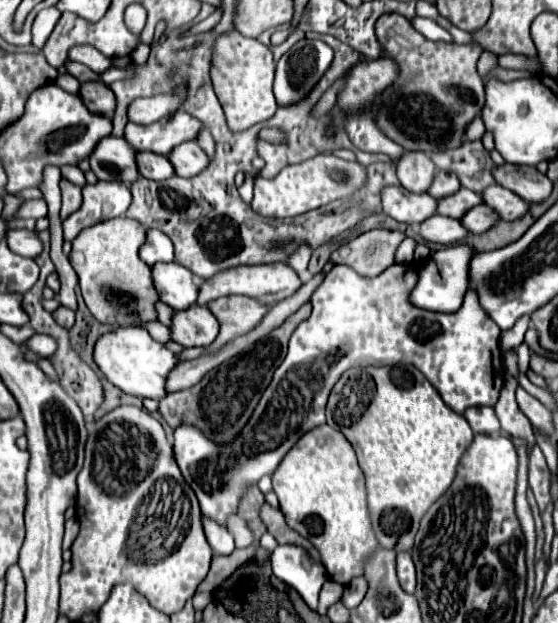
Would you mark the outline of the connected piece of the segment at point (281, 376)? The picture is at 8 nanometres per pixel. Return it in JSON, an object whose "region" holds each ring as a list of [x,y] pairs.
{"region":[[[469,244],[437,250],[431,262],[425,260],[421,264],[417,288],[417,262],[393,264],[375,278],[355,276],[347,266],[333,266],[317,292],[313,292],[313,312],[293,332],[289,352],[241,436],[233,444],[217,446],[193,426],[181,424],[175,428],[175,460],[197,496],[201,512],[225,524],[225,518],[237,512],[245,486],[259,482],[263,474],[273,474],[299,436],[325,422],[327,396],[339,376],[353,366],[413,364],[457,414],[471,406],[493,406],[505,381],[499,343],[501,330],[481,308],[477,290],[469,288],[469,262],[473,254],[475,250]]]}

